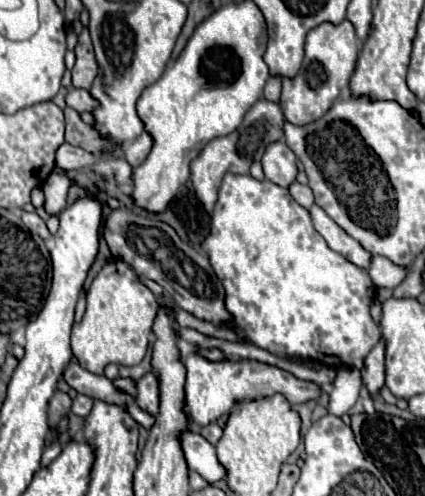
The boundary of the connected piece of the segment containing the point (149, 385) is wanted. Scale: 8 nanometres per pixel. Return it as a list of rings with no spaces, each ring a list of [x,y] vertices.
[[[146,373],[138,381],[138,407],[150,415],[158,413],[158,379],[154,373]]]

